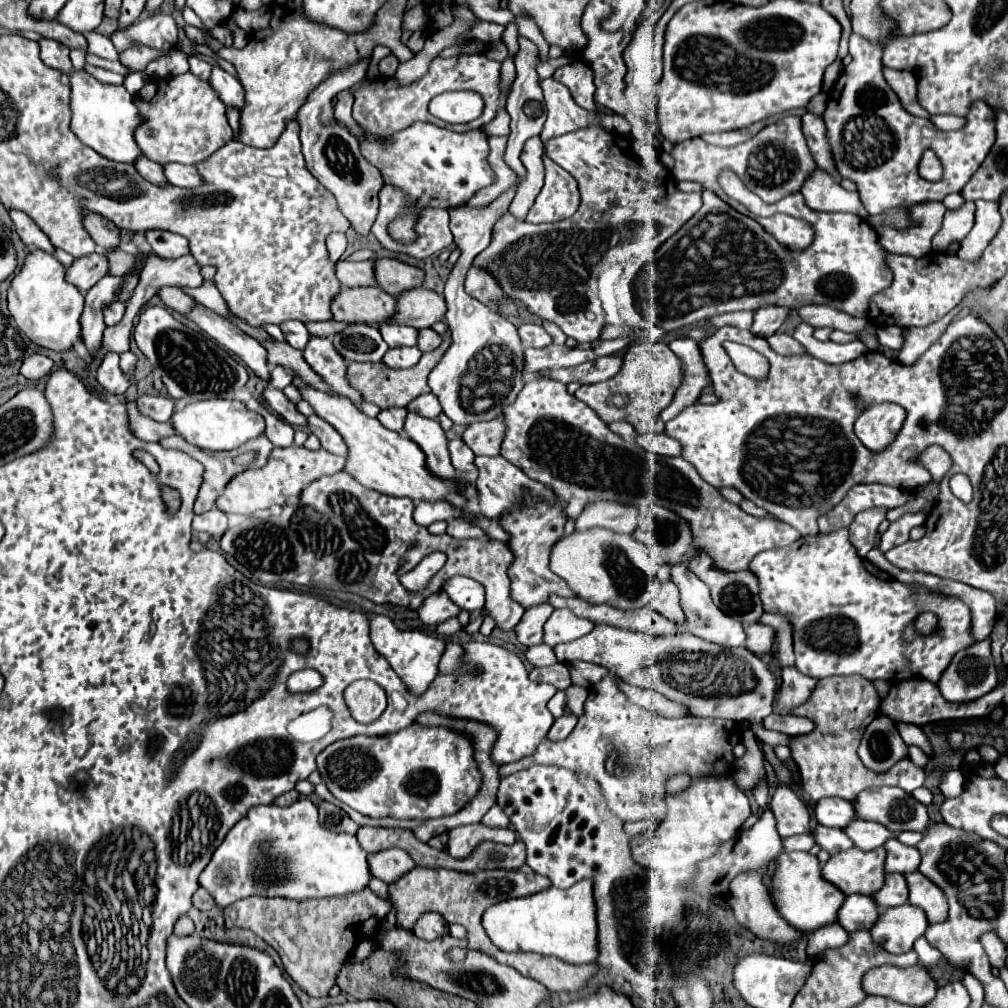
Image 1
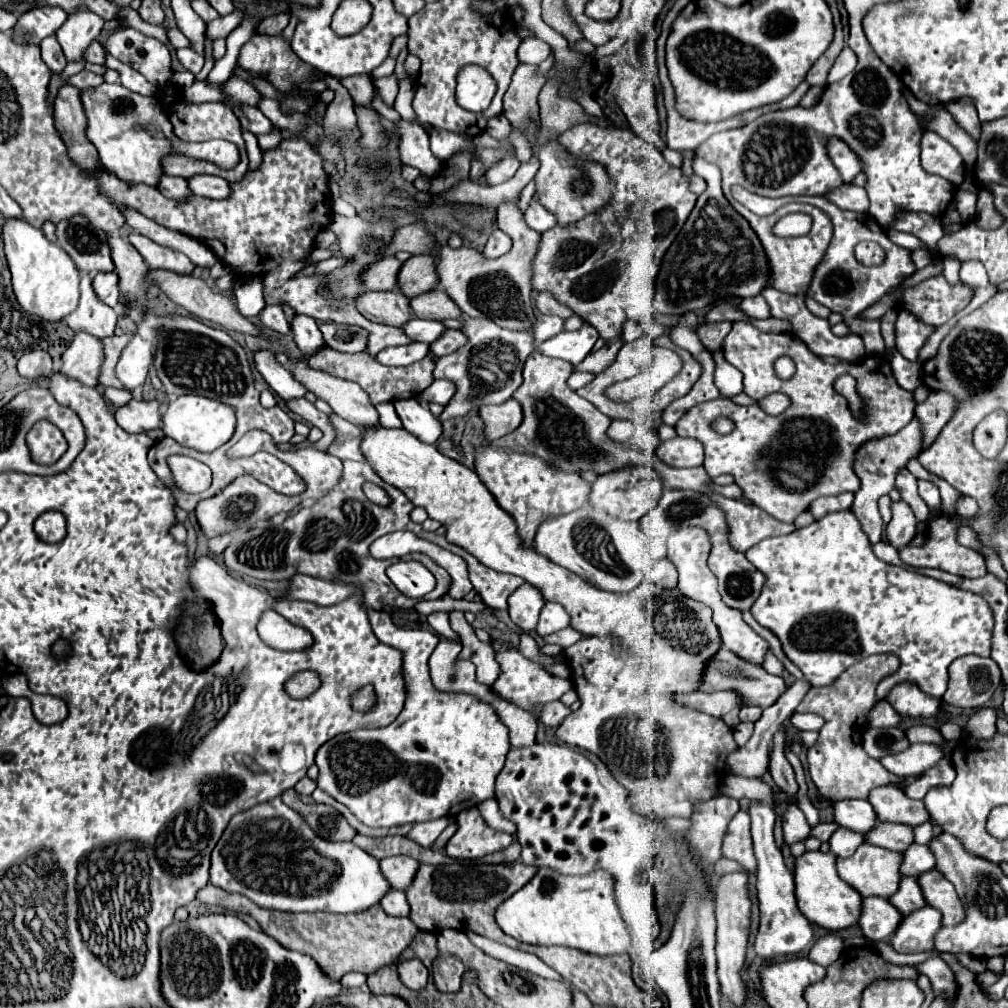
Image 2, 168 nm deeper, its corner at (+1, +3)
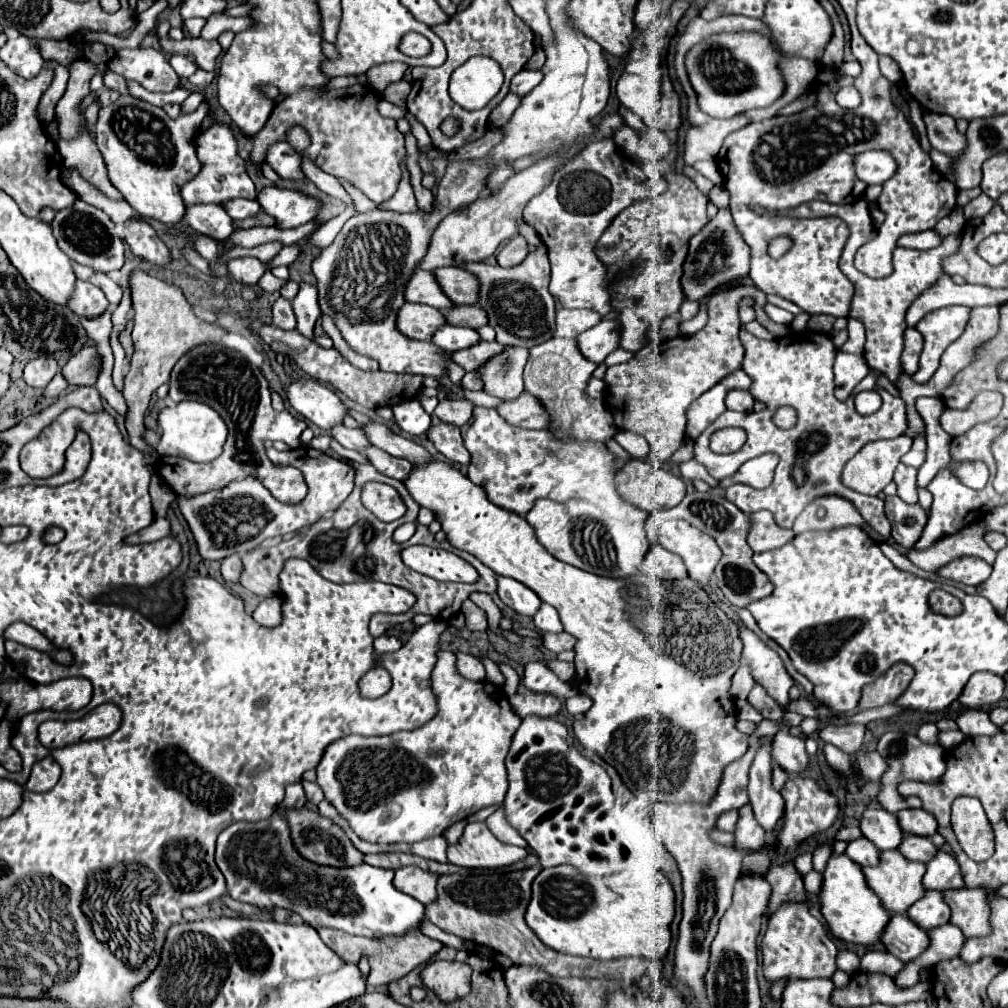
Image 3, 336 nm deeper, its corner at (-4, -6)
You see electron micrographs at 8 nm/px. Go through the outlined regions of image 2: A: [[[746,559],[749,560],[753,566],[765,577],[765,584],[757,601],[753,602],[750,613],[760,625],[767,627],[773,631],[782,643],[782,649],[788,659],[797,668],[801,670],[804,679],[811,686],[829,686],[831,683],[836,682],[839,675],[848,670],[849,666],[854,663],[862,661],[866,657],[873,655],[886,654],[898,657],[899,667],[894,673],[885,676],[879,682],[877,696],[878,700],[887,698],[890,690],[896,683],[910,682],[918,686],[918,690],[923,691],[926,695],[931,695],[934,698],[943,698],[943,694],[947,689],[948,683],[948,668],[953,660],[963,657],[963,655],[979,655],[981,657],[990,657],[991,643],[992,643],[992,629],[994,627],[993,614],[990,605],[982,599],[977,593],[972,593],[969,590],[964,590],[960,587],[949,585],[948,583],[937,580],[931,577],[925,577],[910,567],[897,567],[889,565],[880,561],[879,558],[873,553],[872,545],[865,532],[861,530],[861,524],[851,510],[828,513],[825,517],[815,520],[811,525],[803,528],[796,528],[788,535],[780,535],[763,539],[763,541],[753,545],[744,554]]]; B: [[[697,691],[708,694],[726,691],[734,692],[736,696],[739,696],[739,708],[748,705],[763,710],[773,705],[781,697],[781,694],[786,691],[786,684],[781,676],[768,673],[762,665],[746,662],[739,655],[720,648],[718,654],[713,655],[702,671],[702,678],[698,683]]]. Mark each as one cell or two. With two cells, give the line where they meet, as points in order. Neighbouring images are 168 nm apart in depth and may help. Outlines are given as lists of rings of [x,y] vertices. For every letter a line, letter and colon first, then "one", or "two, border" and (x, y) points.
A: one
B: one

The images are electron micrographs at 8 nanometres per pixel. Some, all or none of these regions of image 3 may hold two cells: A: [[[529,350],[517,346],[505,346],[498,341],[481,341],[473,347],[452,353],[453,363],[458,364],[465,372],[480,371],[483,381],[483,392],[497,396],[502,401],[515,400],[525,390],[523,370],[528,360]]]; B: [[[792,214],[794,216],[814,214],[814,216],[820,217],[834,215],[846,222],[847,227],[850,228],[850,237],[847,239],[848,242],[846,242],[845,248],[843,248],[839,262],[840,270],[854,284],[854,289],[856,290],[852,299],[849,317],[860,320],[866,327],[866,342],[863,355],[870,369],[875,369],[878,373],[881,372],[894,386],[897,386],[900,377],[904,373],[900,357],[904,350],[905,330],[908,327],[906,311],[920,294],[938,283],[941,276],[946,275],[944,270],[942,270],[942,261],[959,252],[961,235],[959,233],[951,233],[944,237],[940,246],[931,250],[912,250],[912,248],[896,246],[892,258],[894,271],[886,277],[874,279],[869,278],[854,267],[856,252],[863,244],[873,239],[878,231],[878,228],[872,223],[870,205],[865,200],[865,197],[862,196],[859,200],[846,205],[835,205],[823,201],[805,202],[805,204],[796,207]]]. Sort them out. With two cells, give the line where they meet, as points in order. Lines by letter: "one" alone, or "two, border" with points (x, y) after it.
A: two, border (509, 347), (494, 355), (479, 370)
B: one

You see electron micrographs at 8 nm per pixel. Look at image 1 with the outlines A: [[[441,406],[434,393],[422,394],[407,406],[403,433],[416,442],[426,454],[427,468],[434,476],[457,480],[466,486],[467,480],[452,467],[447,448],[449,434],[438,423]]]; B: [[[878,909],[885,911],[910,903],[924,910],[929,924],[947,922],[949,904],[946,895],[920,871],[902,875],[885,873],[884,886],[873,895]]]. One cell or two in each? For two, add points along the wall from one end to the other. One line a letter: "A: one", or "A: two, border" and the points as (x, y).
A: two, border (407, 411), (414, 411), (422, 416), (437, 419)
B: two, border (905, 875), (904, 879), (908, 889), (909, 902)

